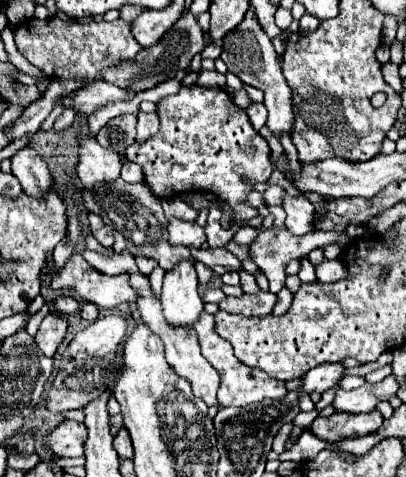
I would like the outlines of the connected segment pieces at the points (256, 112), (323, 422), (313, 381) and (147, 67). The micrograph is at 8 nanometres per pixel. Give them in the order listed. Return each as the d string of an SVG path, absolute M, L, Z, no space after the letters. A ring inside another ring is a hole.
M249 103L249 107L245 111L247 111L247 117L249 117L251 125L259 131L261 125L265 125L265 121L267 121L267 109L265 109L265 105L263 103Z
M377 409L369 413L333 413L329 417L317 417L311 423L311 433L323 441L341 441L361 435L369 435L383 423Z
M341 361L321 363L303 377L303 391L305 393L313 393L313 391L323 393L323 391L339 385L343 377L345 377L345 367Z
M187 11L161 37L161 43L155 43L153 47L141 47L141 51L137 53L137 59L133 59L133 63L119 63L117 67L111 67L109 71L105 71L105 75L101 75L101 79L109 81L109 83L129 83L129 87L137 87L137 91L153 89L155 85L159 85L167 79L173 79L179 69L187 69L193 55L201 53L203 47L205 47L205 33L199 27L197 19L191 15L191 11Z

